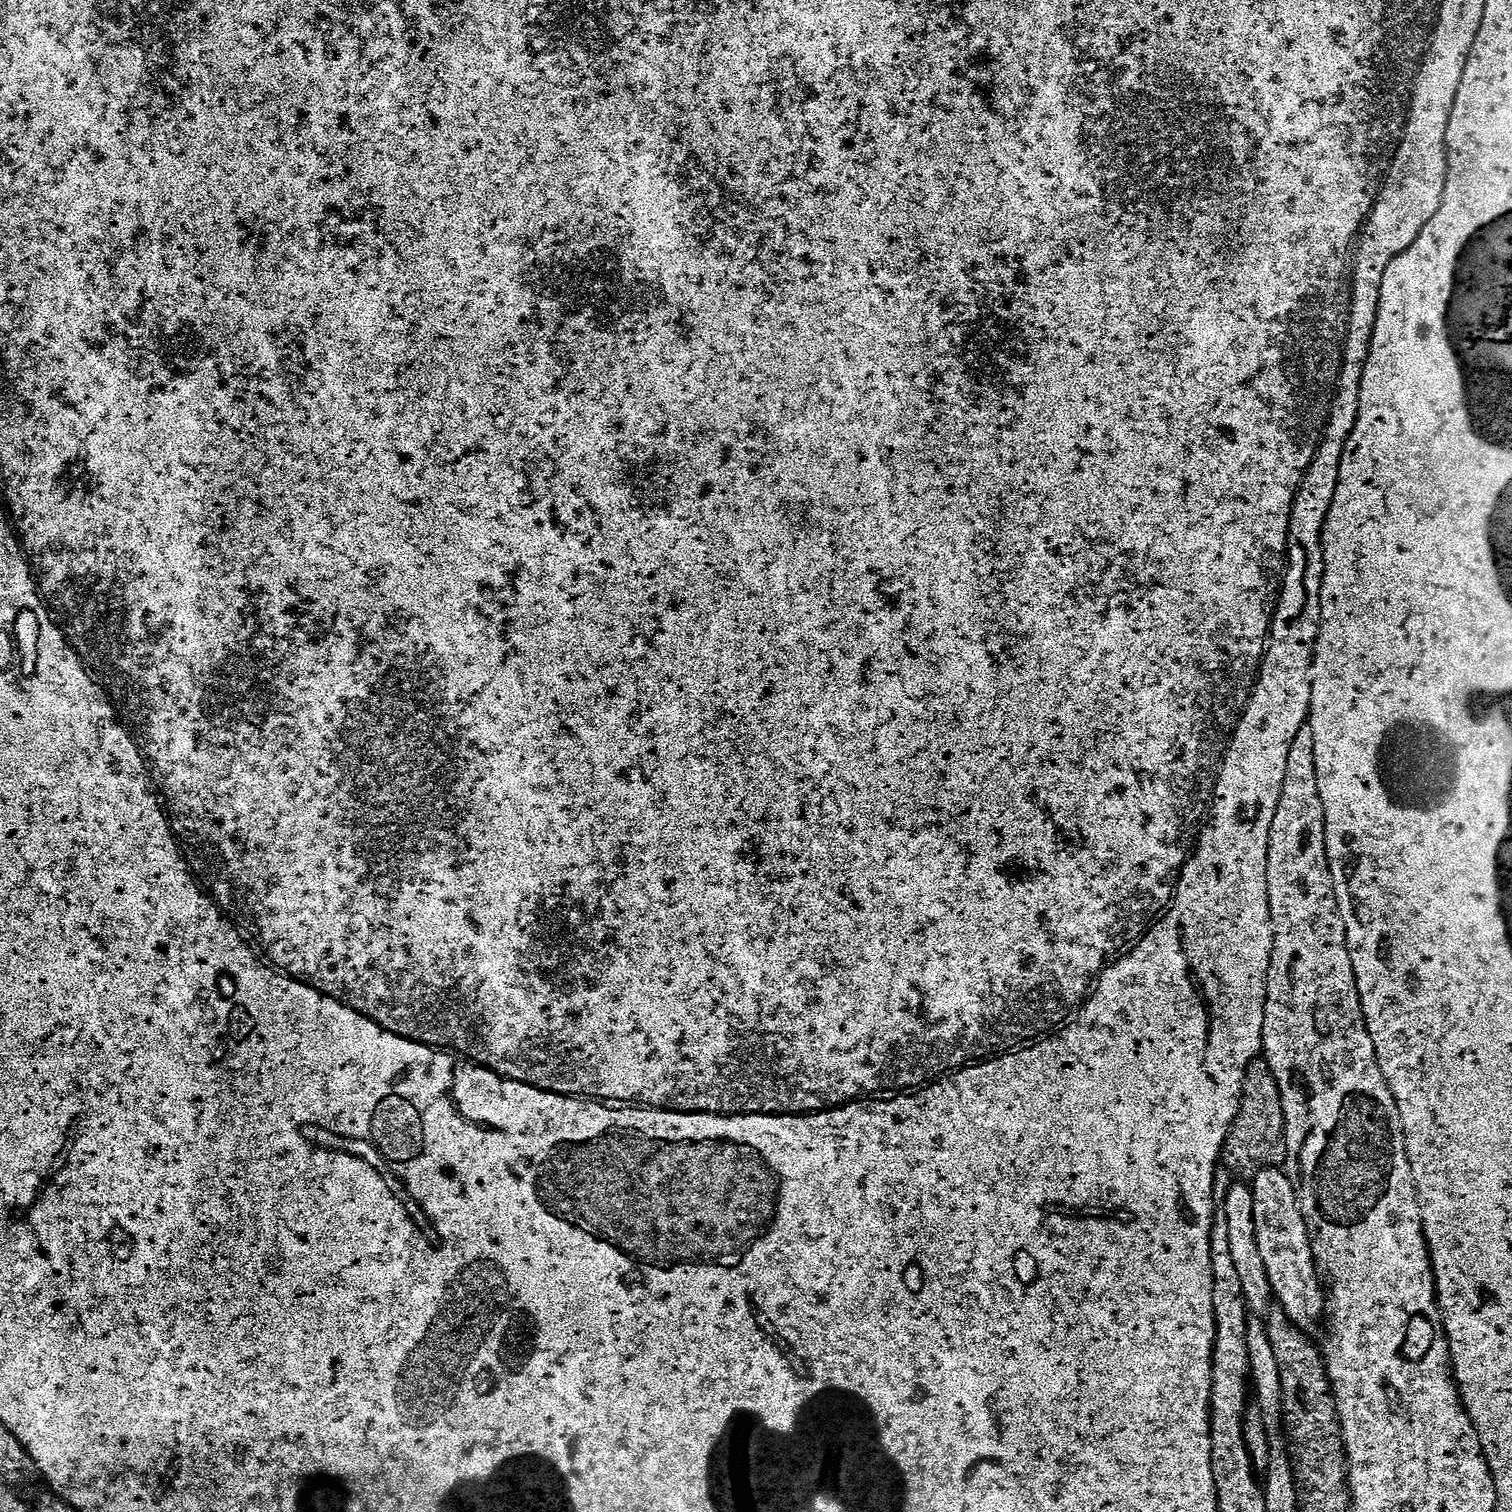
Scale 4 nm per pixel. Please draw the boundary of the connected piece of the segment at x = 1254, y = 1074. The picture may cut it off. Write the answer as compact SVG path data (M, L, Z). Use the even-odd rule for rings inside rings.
M1262 1058L1252 1060L1246 1070L1240 1113L1236 1115L1236 1120L1232 1123L1232 1129L1229 1130L1224 1143L1224 1150L1230 1148L1238 1148L1238 1152L1250 1154L1250 1158L1254 1160L1254 1176L1257 1176L1263 1168L1280 1168L1288 1160L1280 1084L1274 1078L1270 1066Z

